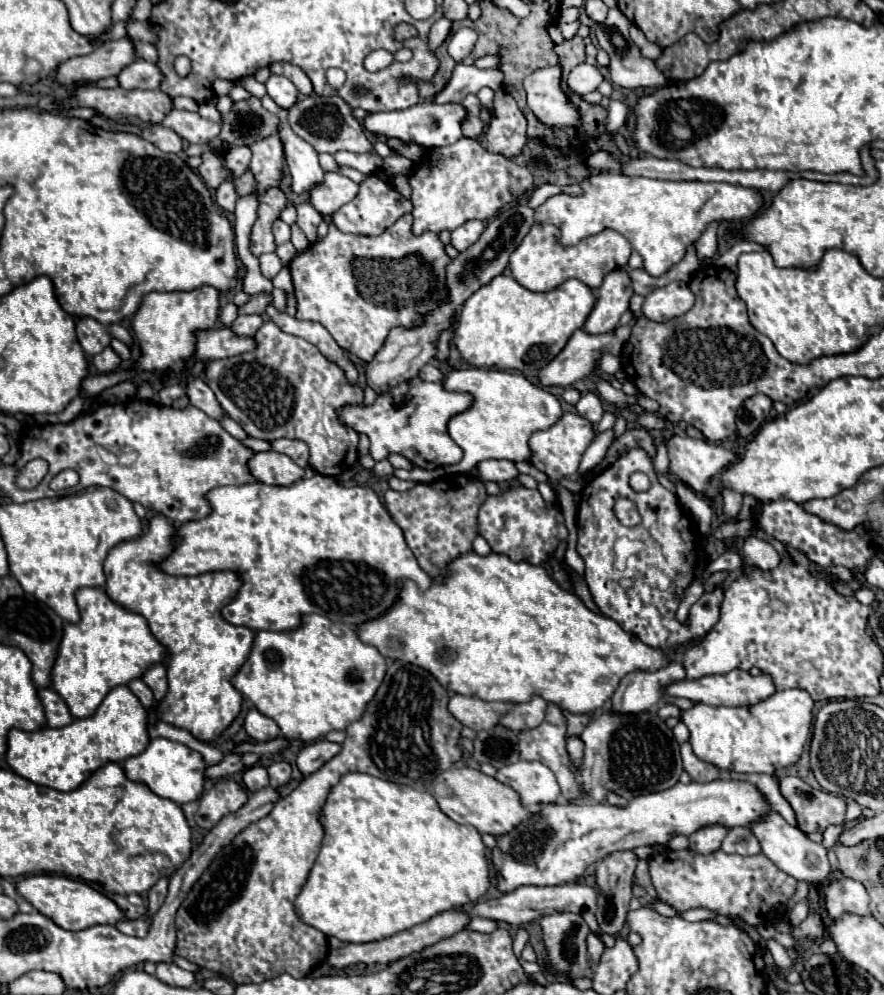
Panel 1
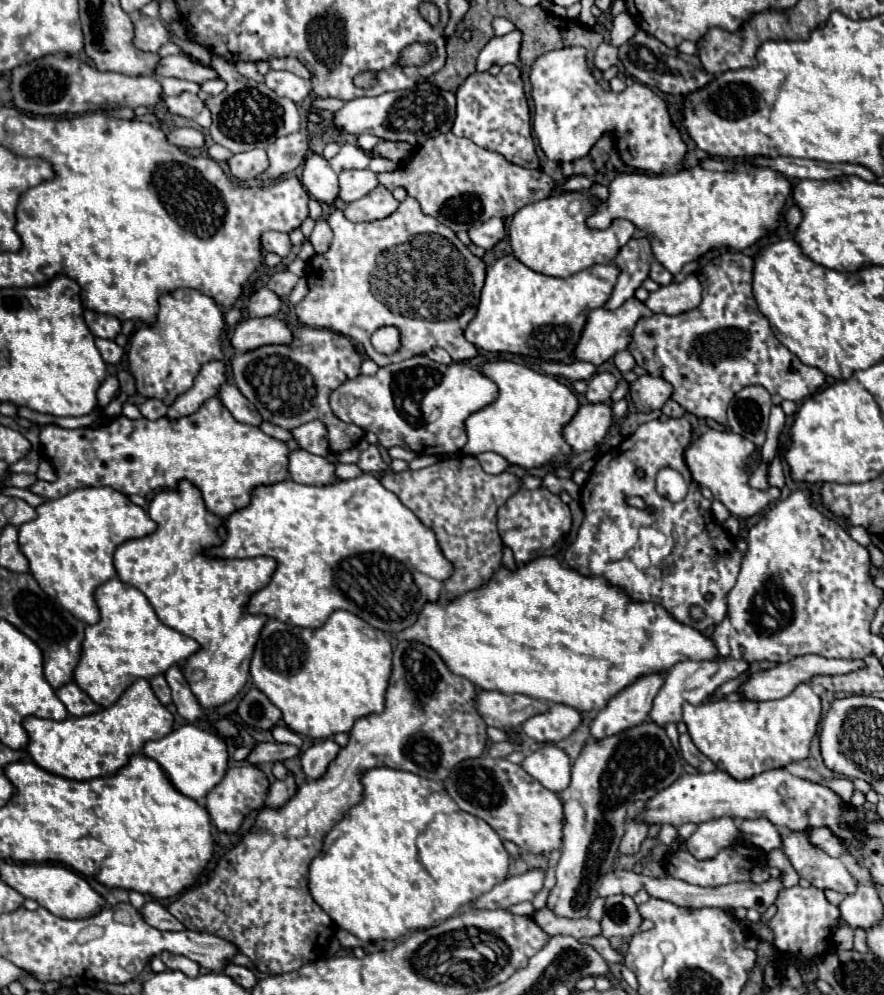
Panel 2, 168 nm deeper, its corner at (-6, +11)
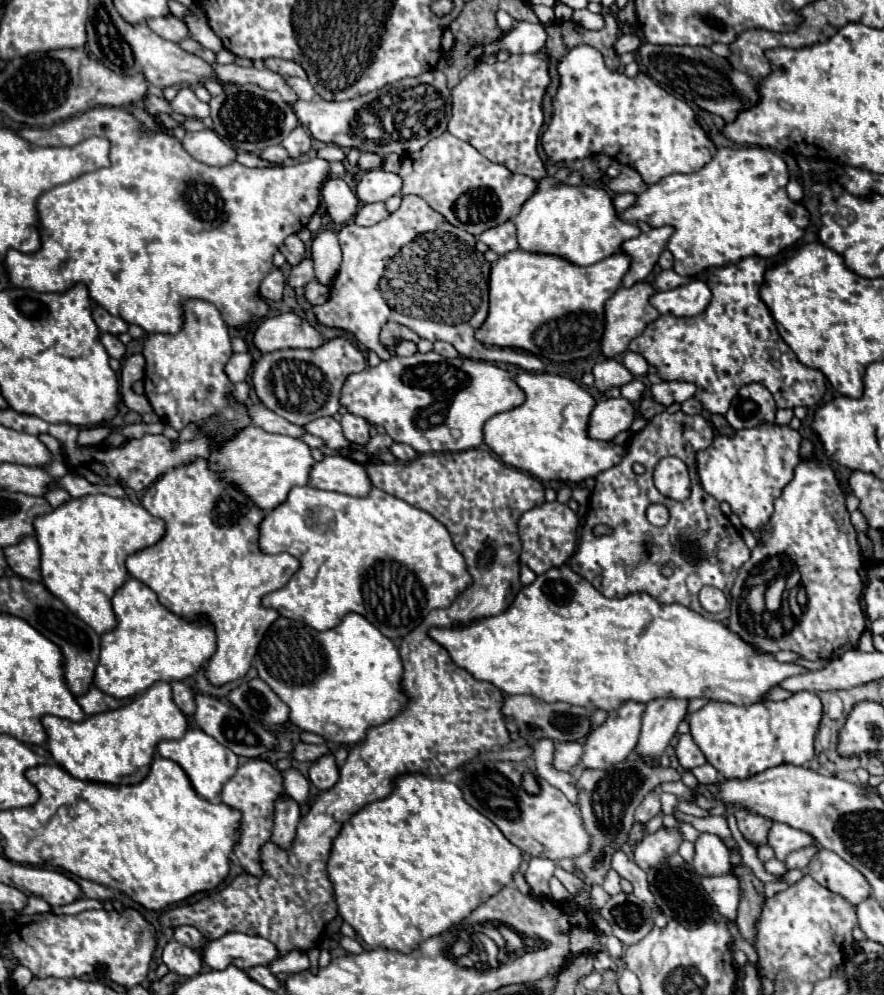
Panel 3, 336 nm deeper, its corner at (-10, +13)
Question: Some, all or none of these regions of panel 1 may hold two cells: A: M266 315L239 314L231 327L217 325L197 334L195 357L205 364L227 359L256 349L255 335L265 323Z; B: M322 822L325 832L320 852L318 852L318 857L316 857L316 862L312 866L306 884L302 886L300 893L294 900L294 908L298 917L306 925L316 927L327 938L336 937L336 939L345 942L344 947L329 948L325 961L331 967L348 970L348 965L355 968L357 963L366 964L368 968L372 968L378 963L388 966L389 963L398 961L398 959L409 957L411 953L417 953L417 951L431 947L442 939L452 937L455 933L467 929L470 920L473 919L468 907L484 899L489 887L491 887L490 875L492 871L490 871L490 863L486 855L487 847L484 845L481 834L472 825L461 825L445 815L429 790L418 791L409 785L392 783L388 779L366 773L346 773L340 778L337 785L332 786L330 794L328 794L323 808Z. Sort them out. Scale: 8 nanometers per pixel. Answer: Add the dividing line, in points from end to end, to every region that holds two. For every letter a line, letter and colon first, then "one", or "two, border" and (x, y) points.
A: two, border (230, 328), (242, 336), (254, 337)
B: two, border (467, 908), (445, 910), (424, 922), (379, 940), (345, 944)

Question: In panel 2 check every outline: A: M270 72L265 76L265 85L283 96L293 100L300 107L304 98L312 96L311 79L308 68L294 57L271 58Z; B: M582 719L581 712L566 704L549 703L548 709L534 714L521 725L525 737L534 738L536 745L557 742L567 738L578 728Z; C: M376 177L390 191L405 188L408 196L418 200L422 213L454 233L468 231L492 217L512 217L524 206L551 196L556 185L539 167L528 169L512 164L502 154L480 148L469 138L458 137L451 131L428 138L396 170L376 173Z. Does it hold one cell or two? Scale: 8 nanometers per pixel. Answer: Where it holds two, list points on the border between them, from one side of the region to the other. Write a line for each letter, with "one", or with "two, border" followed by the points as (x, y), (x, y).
A: two, border (271, 70), (287, 69), (310, 81)
B: one
C: one

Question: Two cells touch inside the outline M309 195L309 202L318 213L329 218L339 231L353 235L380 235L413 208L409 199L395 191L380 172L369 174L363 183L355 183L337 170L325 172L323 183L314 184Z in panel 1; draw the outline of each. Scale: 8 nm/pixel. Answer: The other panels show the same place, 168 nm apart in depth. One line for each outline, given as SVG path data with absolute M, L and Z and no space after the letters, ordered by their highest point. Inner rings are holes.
M337 170L325 172L323 183L314 184L310 190L309 202L324 218L330 218L343 205L354 200L358 196L358 190L359 183L355 183Z
M380 172L369 174L363 183L359 183L358 196L350 203L343 205L337 213L330 216L329 221L336 225L339 231L353 235L380 235L392 226L405 213L411 213L412 204L409 199L404 199L400 193L395 191Z

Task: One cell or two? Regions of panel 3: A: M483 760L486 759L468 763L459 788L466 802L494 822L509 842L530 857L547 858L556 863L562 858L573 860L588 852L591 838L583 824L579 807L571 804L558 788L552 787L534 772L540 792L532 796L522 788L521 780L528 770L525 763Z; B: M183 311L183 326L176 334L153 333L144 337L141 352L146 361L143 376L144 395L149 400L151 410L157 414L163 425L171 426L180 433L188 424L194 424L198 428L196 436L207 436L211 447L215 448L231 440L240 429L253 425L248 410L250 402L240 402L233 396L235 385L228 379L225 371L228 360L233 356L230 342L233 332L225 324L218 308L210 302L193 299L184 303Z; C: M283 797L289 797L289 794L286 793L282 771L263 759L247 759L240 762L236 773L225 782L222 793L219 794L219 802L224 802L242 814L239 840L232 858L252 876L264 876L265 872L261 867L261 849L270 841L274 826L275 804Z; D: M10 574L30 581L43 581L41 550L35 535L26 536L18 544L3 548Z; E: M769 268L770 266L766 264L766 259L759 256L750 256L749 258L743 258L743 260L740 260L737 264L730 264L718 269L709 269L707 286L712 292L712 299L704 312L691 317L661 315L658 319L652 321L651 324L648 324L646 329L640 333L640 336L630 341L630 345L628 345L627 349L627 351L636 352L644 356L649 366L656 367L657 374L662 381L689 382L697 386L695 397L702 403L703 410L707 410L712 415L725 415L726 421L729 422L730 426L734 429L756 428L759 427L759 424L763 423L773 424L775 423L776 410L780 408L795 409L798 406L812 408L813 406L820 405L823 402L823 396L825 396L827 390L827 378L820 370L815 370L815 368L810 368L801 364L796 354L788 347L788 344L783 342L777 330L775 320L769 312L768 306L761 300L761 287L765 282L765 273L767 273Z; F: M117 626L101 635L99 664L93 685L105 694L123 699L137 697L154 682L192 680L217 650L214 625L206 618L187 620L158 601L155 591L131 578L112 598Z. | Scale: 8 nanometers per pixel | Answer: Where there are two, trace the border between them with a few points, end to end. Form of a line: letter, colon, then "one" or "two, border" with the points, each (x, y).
A: one
B: one
C: one
D: one
E: two, border (777, 408), (769, 391), (761, 383), (751, 382), (738, 389), (725, 415)
F: one

